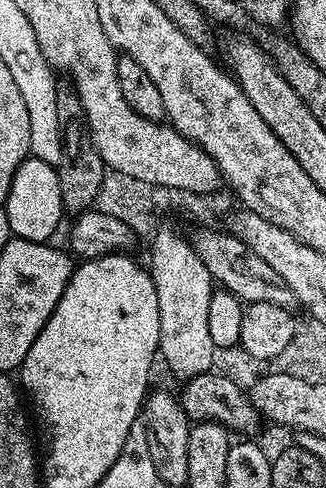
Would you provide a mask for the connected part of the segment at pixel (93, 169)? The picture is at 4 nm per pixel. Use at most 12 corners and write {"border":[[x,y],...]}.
{"border":[[59,87],[64,209],[91,211],[108,169],[73,87]]}

